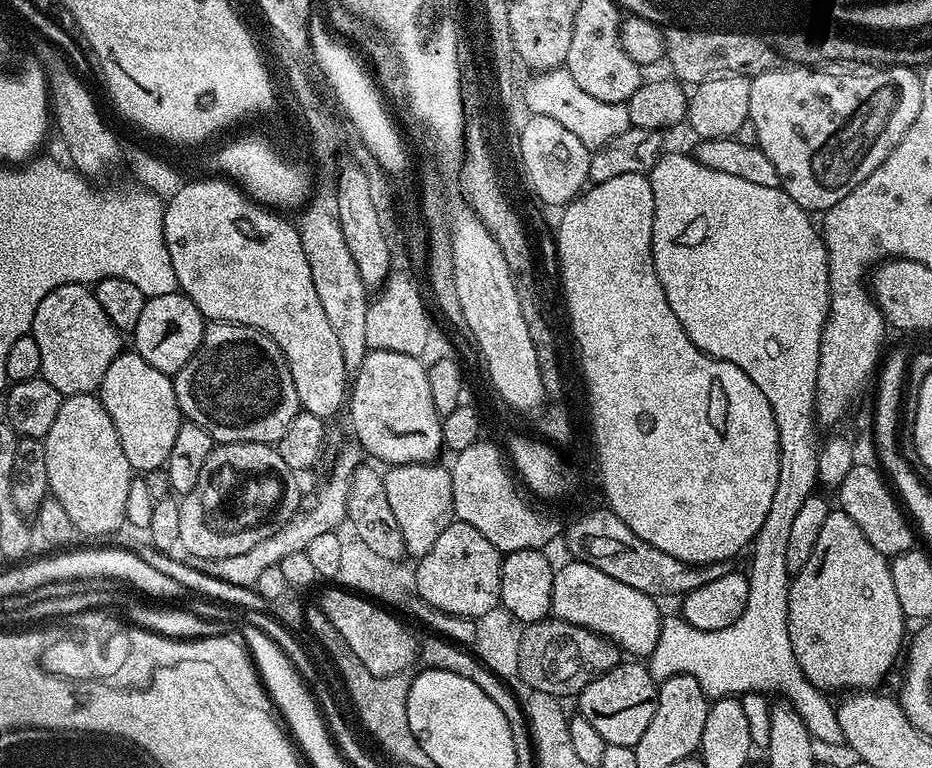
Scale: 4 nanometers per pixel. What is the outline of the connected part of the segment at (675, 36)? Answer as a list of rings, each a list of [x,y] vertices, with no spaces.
[[[669,27],[663,33],[664,37],[664,55],[666,63],[672,67],[671,75],[679,83],[685,86],[695,86],[702,82],[710,82],[714,78],[738,78],[747,76],[749,78],[758,74],[771,72],[778,64],[778,53],[771,43],[768,44],[763,35],[753,34],[751,32],[734,32],[725,30],[725,32],[690,32],[687,27]]]

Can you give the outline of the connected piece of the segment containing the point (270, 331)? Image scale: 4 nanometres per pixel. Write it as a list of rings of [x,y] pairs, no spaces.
[[[206,178],[208,180],[196,180],[193,184],[182,183],[167,197],[164,206],[164,237],[166,238],[166,250],[170,250],[170,263],[174,266],[176,283],[179,291],[185,296],[189,296],[198,306],[198,310],[203,316],[212,322],[223,322],[225,324],[245,324],[254,330],[264,332],[275,342],[282,350],[286,362],[290,366],[290,378],[294,378],[294,390],[298,390],[300,407],[305,412],[314,414],[321,418],[329,418],[336,411],[341,411],[342,405],[346,400],[346,393],[350,388],[350,376],[346,372],[345,363],[342,360],[342,349],[338,346],[337,335],[334,334],[329,325],[329,319],[326,318],[325,311],[318,300],[317,291],[314,290],[313,279],[310,276],[309,263],[306,262],[305,251],[302,250],[299,230],[297,225],[291,220],[285,218],[279,211],[271,207],[264,207],[263,204],[257,204],[241,189],[227,178]]]

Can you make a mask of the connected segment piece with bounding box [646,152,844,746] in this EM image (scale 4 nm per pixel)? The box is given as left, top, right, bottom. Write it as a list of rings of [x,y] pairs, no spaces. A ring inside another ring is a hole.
[[[664,152],[652,168],[648,181],[654,190],[654,234],[652,235],[654,270],[658,274],[658,282],[662,286],[662,290],[666,290],[666,302],[670,302],[670,310],[674,310],[674,318],[678,318],[678,322],[682,322],[684,333],[690,338],[690,342],[694,342],[694,346],[698,346],[698,350],[702,350],[716,360],[725,360],[734,366],[738,366],[738,370],[742,370],[742,374],[746,374],[746,378],[750,378],[750,382],[754,382],[754,386],[758,386],[758,390],[762,390],[762,394],[766,394],[766,402],[770,402],[770,410],[774,414],[774,422],[778,426],[778,442],[780,443],[778,486],[774,489],[774,499],[770,502],[770,514],[766,514],[766,522],[762,522],[756,539],[750,545],[752,565],[746,568],[750,594],[746,598],[746,610],[742,610],[742,618],[738,618],[738,622],[730,622],[730,626],[722,626],[722,630],[698,630],[686,623],[683,616],[679,614],[665,615],[661,622],[661,634],[658,635],[657,645],[654,646],[653,652],[646,658],[648,673],[657,682],[669,680],[671,676],[688,676],[694,682],[698,682],[698,686],[704,691],[704,695],[709,698],[739,697],[746,692],[759,692],[761,694],[777,692],[778,695],[776,696],[791,704],[798,717],[802,718],[802,722],[808,728],[813,741],[820,744],[822,742],[824,744],[843,745],[842,726],[838,726],[838,716],[833,701],[828,701],[831,699],[821,689],[815,688],[802,674],[802,670],[794,658],[794,650],[790,646],[790,630],[788,629],[790,573],[786,566],[786,541],[790,539],[790,529],[792,523],[794,523],[794,517],[798,515],[798,509],[802,507],[802,502],[806,502],[806,498],[812,496],[818,488],[816,475],[818,474],[820,449],[818,439],[816,440],[815,436],[816,428],[818,429],[815,414],[816,383],[818,382],[818,350],[822,342],[822,330],[828,320],[828,247],[824,245],[824,237],[818,231],[817,225],[816,228],[812,225],[813,217],[805,212],[803,208],[800,208],[798,202],[794,202],[794,198],[790,198],[790,194],[786,194],[783,188],[757,186],[754,182],[745,182],[742,178],[734,178],[730,174],[707,169],[692,154]]]

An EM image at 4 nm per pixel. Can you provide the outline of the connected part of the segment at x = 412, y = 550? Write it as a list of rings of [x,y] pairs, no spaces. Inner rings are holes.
[[[429,462],[427,464],[394,464],[391,465],[383,473],[384,485],[386,486],[386,499],[390,502],[390,507],[394,514],[394,518],[398,521],[398,530],[402,530],[402,542],[406,542],[406,553],[409,557],[419,558],[426,554],[426,550],[430,550],[430,546],[434,546],[435,540],[442,535],[442,530],[446,530],[446,526],[450,526],[456,515],[454,510],[454,486],[452,485],[452,473],[447,467],[444,468],[440,462]]]

